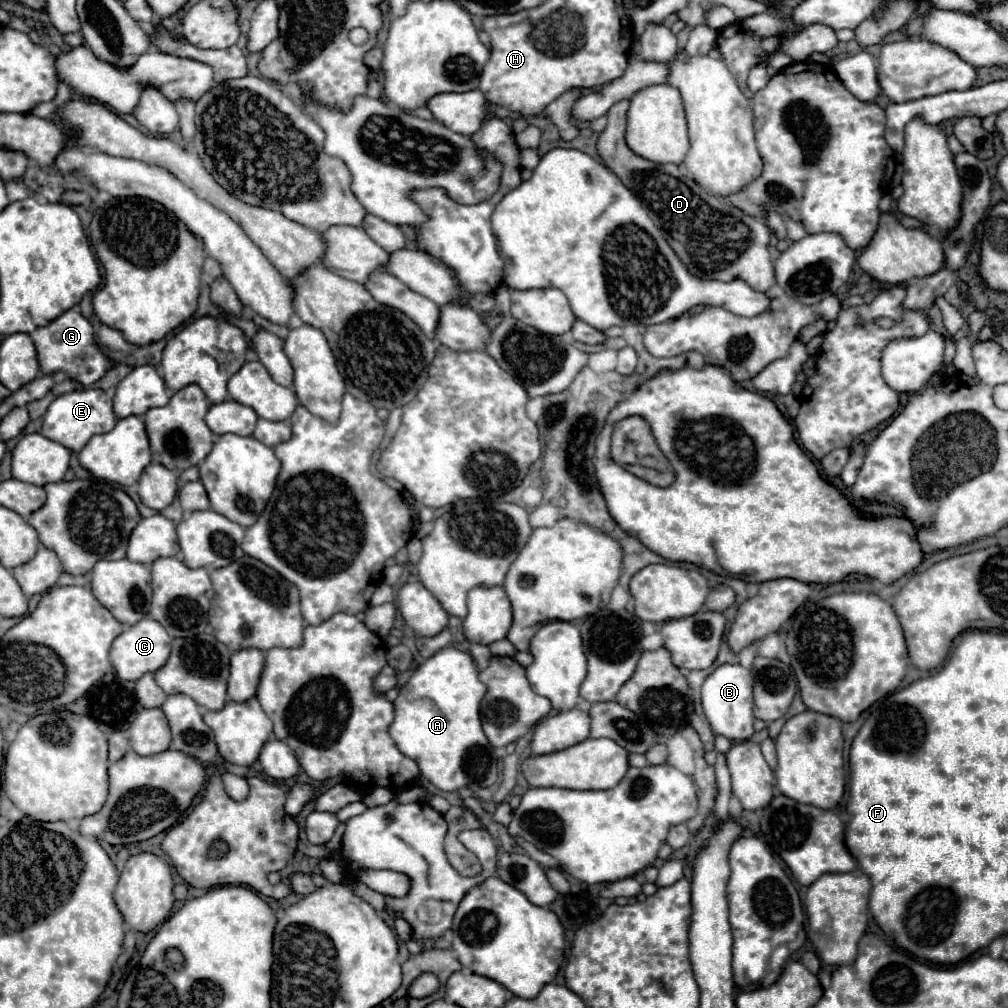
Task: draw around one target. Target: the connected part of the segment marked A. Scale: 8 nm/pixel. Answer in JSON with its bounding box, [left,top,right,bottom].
[390,647,498,791]

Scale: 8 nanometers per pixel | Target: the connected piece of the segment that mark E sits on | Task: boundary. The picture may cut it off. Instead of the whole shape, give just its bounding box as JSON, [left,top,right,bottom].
[42,389,116,451]

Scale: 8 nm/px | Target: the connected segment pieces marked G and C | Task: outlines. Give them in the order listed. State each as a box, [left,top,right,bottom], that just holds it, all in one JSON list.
[[32,309,112,387],[110,617,172,681]]

